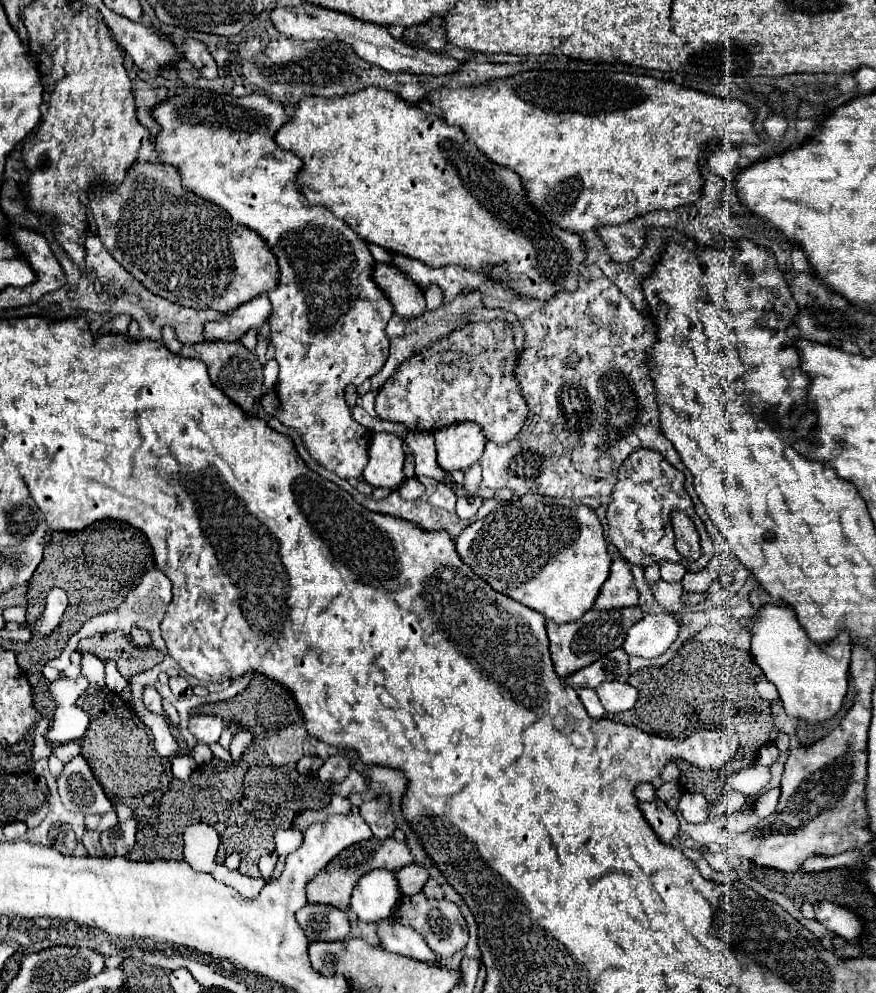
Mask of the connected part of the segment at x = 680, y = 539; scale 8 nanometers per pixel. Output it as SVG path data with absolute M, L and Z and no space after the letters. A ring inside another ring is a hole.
M673 512L673 528L677 552L689 560L697 560L701 556L701 546L695 524L683 512Z

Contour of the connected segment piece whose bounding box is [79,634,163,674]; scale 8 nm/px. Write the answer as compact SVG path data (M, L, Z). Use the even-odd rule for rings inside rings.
M111 634L109 638L81 640L79 652L95 654L103 662L115 662L121 674L137 674L147 668L153 668L163 660L163 652L159 652L153 646L137 648L127 640L125 634Z

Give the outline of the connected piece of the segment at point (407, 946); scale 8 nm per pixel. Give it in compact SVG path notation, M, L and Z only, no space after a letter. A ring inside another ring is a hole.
M383 920L383 922L377 922L377 926L379 926L377 932L379 932L381 944L385 950L421 960L431 966L441 966L441 958L427 946L423 936L419 936L415 930L403 924L395 924L395 920Z

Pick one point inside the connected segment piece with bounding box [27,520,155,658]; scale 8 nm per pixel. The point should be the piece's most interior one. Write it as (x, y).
(97, 567)

